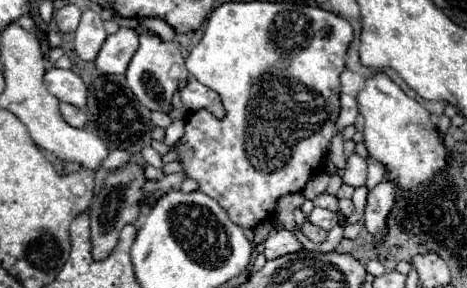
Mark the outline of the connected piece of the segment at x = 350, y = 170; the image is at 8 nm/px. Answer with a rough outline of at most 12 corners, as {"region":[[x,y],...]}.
{"region":[[350,155],[342,181],[350,187],[366,185],[366,161]]}

